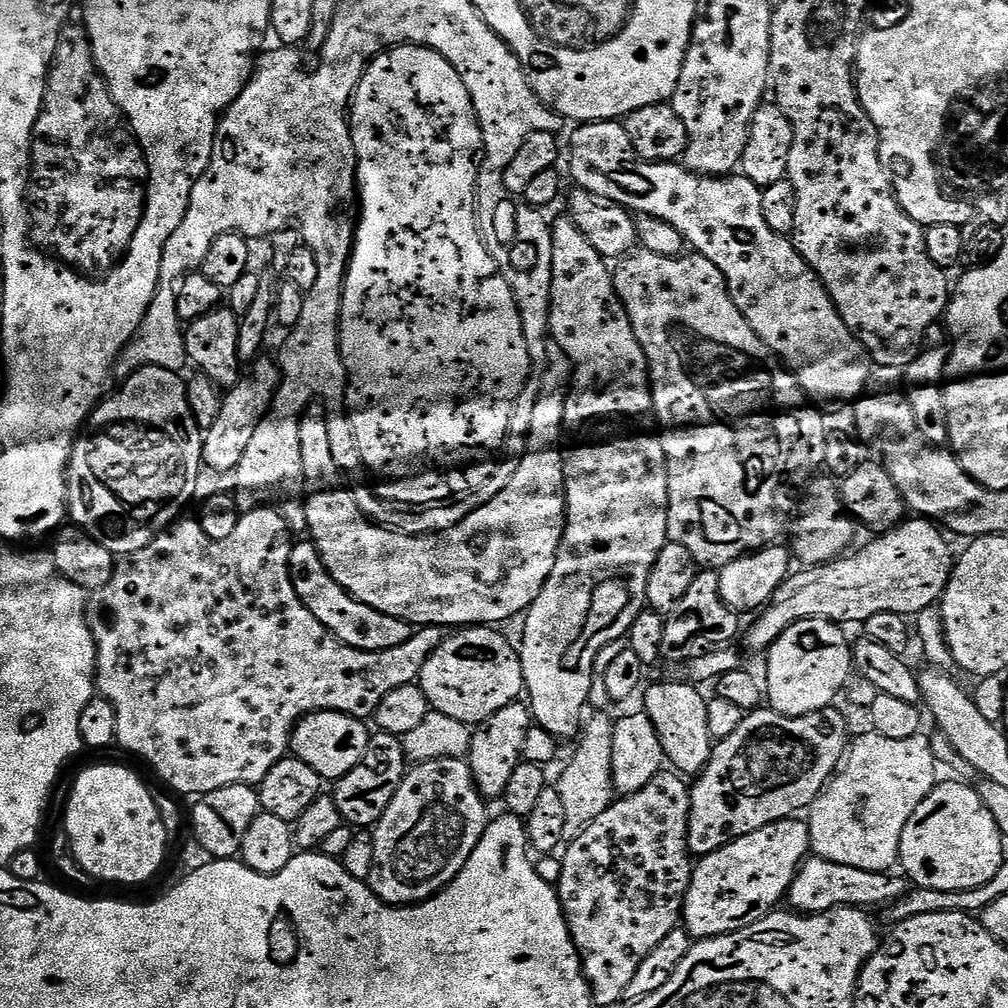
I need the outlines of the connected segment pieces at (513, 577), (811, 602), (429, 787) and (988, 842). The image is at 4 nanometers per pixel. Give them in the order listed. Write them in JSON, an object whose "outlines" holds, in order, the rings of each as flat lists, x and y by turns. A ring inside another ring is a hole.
{"outlines":[[[555,342,548,345,548,365,544,371,542,378,542,390,538,394,538,403,534,405,533,420,530,421,530,434,528,435,528,448,524,451,524,456,520,460,518,470,514,472,514,478,510,478,510,486,506,486,506,490,502,490,502,494,497,496,488,496,481,503,480,507,474,509,466,518,462,518,456,524,449,526,441,532,428,532,425,536,406,536,395,530,389,530,371,520,360,511,360,507,356,504,355,495,351,491,348,492,344,488,332,488,339,480,342,480,341,473,336,466,334,458,334,450,332,449,332,430,328,427,328,413,320,402,313,402,304,409,304,415,300,417,300,425,298,426,298,442,302,450,302,473,303,479,308,480,308,484,314,491,308,496,308,512,306,511,306,528,312,531,310,536,311,543,315,544,322,562,326,566,328,573,334,577,355,600,361,600,366,606,370,606,374,610,378,610,387,616,393,616,399,620,406,620,413,626,449,626,448,624,456,624,452,626,500,626,503,620,508,620,511,616,519,617,521,614,527,613,528,607,534,602,534,598,538,598,538,594,542,590,542,586,546,582,546,578,550,578,550,570,554,570,554,562,556,555,560,549,560,543,564,537,564,461,565,453,560,453,560,435,566,432,564,419,566,418,566,398,568,397,568,389,572,382,572,363,566,358,566,354,562,350,562,346,558,346]],[[908,518,897,524,892,531,872,538,876,540,870,541,857,556,844,554,831,563,805,567,798,570,800,572,793,571,782,582,782,586,778,586,767,607,755,617,757,620,749,628,747,625,742,641,750,651,764,654,784,631,800,620,830,620,841,626,862,626,866,618,874,618,874,614,898,614,905,618,915,618,922,610,933,607,939,601,952,576,954,552,952,556,943,535,945,533,931,520]],[[442,758,415,765,394,802,371,829,374,870,366,882,384,904,420,904,446,888,466,866,488,830,489,805,476,789,467,759]],[[951,778,937,783,927,798,910,814,906,830,902,830,899,867,917,888,930,890,974,890,1006,862,1005,837,1000,835,994,814,986,810,979,791,971,783]]]}

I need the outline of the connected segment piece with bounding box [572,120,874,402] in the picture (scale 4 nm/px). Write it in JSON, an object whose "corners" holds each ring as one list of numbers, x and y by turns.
{"corners":[[599,120,593,124,582,124,573,127,572,132,572,176,576,179,575,183,581,188,585,188,591,196,601,196,615,204,621,204,623,208,628,209,633,214,640,216,653,216,654,218,662,218,662,222,670,222,670,226,674,226,674,230,678,230,678,234,682,234,682,238,689,245,692,244,697,253,706,258,710,258,710,262,714,262,714,266,718,266,718,270,722,270,722,274,728,283,728,293,734,302,734,306,738,306,738,310,746,318,746,322,750,322,750,326,758,334,758,338,762,338,762,342,766,342,769,350,779,358,780,363,788,369,796,378,797,384,800,385,800,391,813,401,816,400,849,400,855,401,857,397,863,393,865,386,868,384,868,378,872,374,873,363,869,357,867,350,858,342,858,338,848,329,846,322,842,322,842,318,838,314,838,310,834,306,834,302,829,298,828,291,824,288,824,283,816,277,816,271,802,259,796,252,796,246,792,243,788,236,779,236,774,230,770,230,770,226,766,226,766,218,762,218,762,190,754,182,750,182,742,174,729,174,726,176,699,176,697,172,690,172,680,162,669,162,666,164,653,164,651,160,642,160,637,157,634,146,630,142,630,134,626,134,623,123,615,120]]}

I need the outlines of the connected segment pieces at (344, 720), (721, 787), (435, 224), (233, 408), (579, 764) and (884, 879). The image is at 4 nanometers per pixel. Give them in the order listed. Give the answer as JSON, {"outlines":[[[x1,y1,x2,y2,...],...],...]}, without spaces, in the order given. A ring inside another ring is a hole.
{"outlines":[[[315,712,304,716,292,731,291,755,306,762,306,766,317,772,321,781,335,782,350,774,350,770,362,762,362,754,366,754,368,749,368,726,365,721,341,712]],[[764,706,747,713,742,726,738,726,730,738,715,741,708,765,695,777,690,788,692,805,688,850,693,857,709,856,714,850,733,844,746,834,754,834,754,830,762,830,762,826,791,820,812,807,820,792,836,775,850,747,848,724,838,709,833,706,812,712,809,716,783,716,773,712,771,707]],[[419,44,393,46,372,59,371,64,364,69,356,91,352,93,350,127,352,129,352,145,356,151,358,219,356,221,356,234,352,237,352,256,348,260,344,289,342,290,342,306,340,307,340,357,344,359,344,368,348,371,346,411,348,419,352,422,354,438,358,442,358,450,360,451,360,457,365,469,369,473,373,472,374,475,381,476,384,479,381,484,378,484,379,495,383,496,385,500,395,502,400,506,439,506,453,498,463,498,469,494,479,493,487,485,488,481,491,480,496,472,496,459,501,455,504,439,508,437,510,414,514,410,518,394,522,394,522,390,526,387,532,375,532,359,526,350,526,338,522,330,522,318,516,305,516,299,506,282,506,278,500,275,500,268,494,262,492,251,488,249,485,237,480,237,480,228,476,225,476,183,480,180,480,168,482,169,484,164,482,130,476,117,474,102,470,98,470,90,466,90,462,78,458,78,458,70,454,70,454,66,450,66,450,62,446,62,446,58,442,58,442,54,438,54,433,48,422,48]],[[267,354,251,361,252,368,241,375,239,382,233,388,223,393,224,401,222,410,218,412,218,419,214,426,210,426,204,433,204,463,203,467,215,472,235,472,238,462,242,462,242,454,250,446,254,439,254,430,266,418,271,410,272,403,276,400,276,394,282,383,282,373,279,363,272,360]],[[592,714,587,717,582,731,579,733,580,745,572,756,572,761,564,768,560,781,554,784,556,793,562,798,562,807,566,813,566,837,575,838,586,831,602,814,602,810,614,803,612,786,612,759,614,758,613,717,608,714]],[[813,855,800,865,794,882,790,886,786,900,791,911,806,916,818,916,831,908,862,908,865,910,883,909,885,904,902,898,910,891,907,879,888,872,867,872,858,866,842,866,842,862,830,862,821,856]]]}

